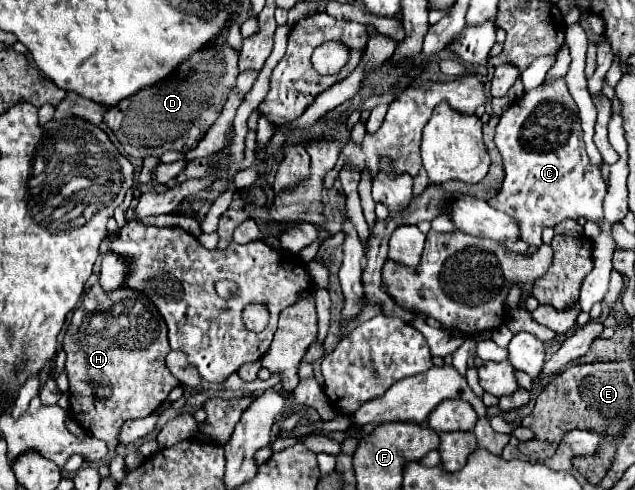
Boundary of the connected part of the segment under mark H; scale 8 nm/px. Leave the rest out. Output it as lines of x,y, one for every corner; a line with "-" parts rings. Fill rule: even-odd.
95,283
81,297
81,303
71,317
71,323
63,339
63,347
67,351
67,375
71,395
69,405
73,421
79,423
87,435
93,435
105,441
109,449
115,449
119,445
117,437
121,425
155,413
161,407
161,403
167,401
171,389
179,385
177,377
173,377
165,365
167,351
171,351
167,349
167,345
167,325
161,313
157,313
157,307
149,301
149,297
125,287
105,291
99,283

